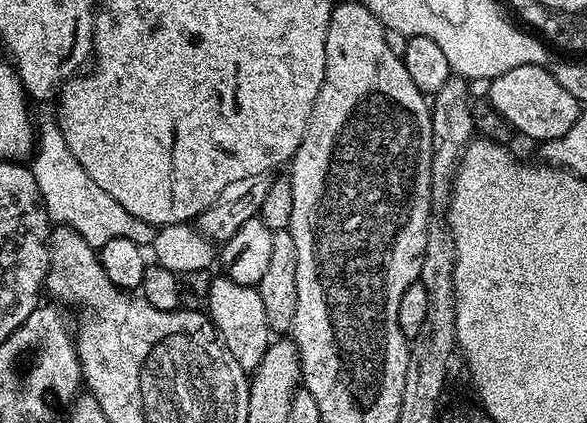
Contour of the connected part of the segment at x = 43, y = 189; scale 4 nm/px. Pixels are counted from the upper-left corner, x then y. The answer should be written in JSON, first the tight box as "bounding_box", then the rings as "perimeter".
{"bounding_box":[30,105,154,249],"perimeter":[[[42,105],[37,109],[39,110],[37,113],[35,110],[32,117],[36,138],[30,168],[51,222],[72,228],[95,249],[105,248],[106,244],[113,240],[129,241],[144,247],[144,237],[140,237],[140,233],[144,233],[144,229],[154,227],[126,211],[83,170],[78,159],[75,159],[66,147],[55,108]]]}

